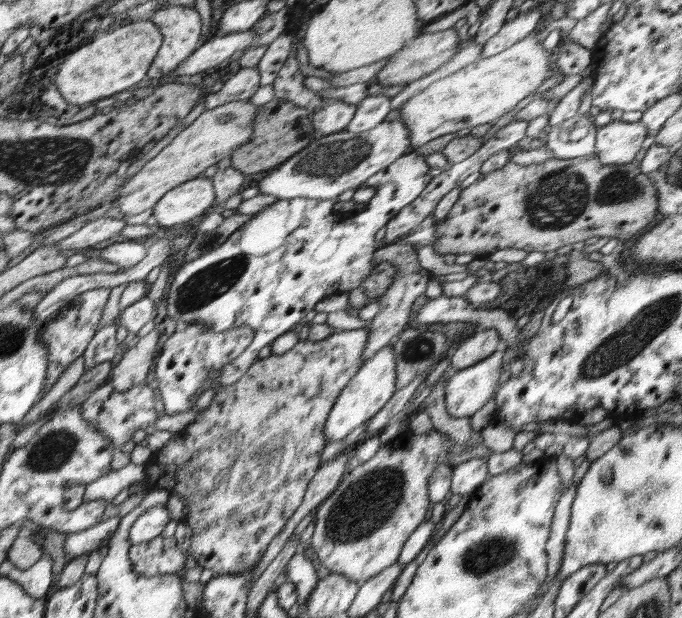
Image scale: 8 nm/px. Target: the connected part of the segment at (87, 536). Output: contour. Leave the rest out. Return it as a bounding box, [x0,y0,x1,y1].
[64,516,120,559]

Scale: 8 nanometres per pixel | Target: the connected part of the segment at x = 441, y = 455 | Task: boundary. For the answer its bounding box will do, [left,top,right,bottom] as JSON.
[307,428,468,583]

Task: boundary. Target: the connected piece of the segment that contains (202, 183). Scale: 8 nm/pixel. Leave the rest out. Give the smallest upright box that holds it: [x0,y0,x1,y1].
[152,176,213,227]

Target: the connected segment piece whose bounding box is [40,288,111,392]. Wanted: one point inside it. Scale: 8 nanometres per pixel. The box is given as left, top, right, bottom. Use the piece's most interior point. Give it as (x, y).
(66, 334)

